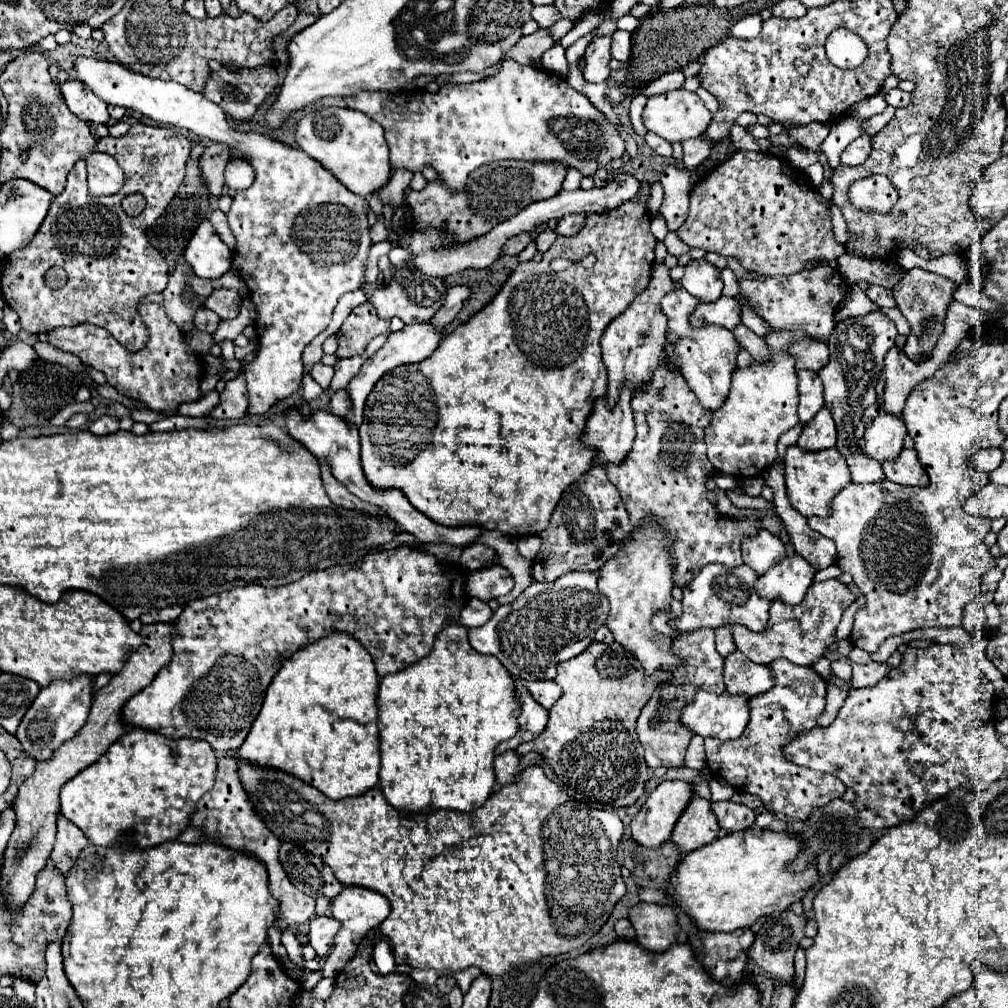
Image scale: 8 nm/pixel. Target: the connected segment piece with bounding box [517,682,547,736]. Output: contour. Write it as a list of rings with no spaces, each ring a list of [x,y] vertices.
[[[517,682],[517,690],[521,694],[521,714],[517,718],[519,730],[529,730],[537,736],[547,726],[547,710],[529,694],[527,688],[521,688],[521,682]]]

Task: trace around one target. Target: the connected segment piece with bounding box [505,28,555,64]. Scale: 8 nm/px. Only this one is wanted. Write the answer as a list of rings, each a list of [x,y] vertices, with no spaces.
[[[539,28],[535,34],[531,36],[523,36],[521,42],[509,50],[509,54],[505,54],[505,58],[513,58],[521,64],[537,64],[541,54],[545,50],[549,50],[555,44],[555,40],[549,34],[549,28]]]

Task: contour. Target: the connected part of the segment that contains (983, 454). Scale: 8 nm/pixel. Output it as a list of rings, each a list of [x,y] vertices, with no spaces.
[[[983,448],[983,450],[977,450],[971,456],[969,464],[975,466],[977,470],[989,474],[989,472],[993,472],[1001,464],[1001,458],[1003,458],[1003,450],[1001,448]]]

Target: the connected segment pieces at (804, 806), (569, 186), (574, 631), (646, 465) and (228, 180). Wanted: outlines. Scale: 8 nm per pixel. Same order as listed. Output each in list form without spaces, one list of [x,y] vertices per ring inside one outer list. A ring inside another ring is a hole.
[[[777,660],[771,668],[775,670],[775,682],[779,684],[749,700],[751,720],[745,732],[735,740],[705,740],[707,766],[713,778],[727,780],[739,792],[757,796],[769,812],[785,814],[793,820],[805,820],[813,808],[843,796],[847,790],[839,778],[797,766],[781,752],[781,744],[785,740],[817,726],[817,718],[825,712],[827,682],[811,666],[797,666]]]
[[[569,168],[567,170],[567,178],[563,180],[563,190],[575,190],[575,188],[579,188],[581,178],[583,178],[583,174],[577,168]]]
[[[581,572],[581,574],[563,574],[555,582],[531,584],[519,598],[515,598],[507,606],[499,606],[493,612],[493,618],[479,628],[469,628],[469,640],[473,648],[481,654],[493,654],[501,660],[501,664],[515,676],[523,680],[555,680],[557,666],[565,660],[581,654],[595,636],[595,630],[605,624],[609,610],[609,602],[597,594],[597,572]]]
[[[665,360],[665,368],[661,368],[661,372],[659,372],[659,368],[661,368],[661,364],[653,372],[653,378],[643,386],[643,390],[639,388],[633,392],[631,408],[635,414],[637,436],[635,436],[631,452],[625,456],[625,460],[621,464],[607,464],[607,476],[621,492],[621,498],[627,506],[633,526],[645,524],[645,518],[649,514],[659,516],[659,520],[663,524],[667,524],[667,530],[671,532],[671,538],[673,538],[673,556],[677,560],[675,582],[679,588],[685,588],[699,574],[699,570],[707,564],[719,562],[729,568],[741,566],[743,564],[741,540],[745,536],[755,534],[759,530],[759,522],[757,522],[757,518],[739,518],[739,520],[723,518],[717,512],[717,508],[707,500],[705,476],[711,474],[711,462],[707,460],[707,450],[705,450],[703,438],[705,438],[705,428],[709,426],[713,412],[697,400],[693,390],[687,386],[683,374],[679,370],[675,370],[669,364],[669,360]]]
[[[231,158],[225,166],[225,184],[231,190],[245,190],[253,184],[253,168],[243,158]]]

